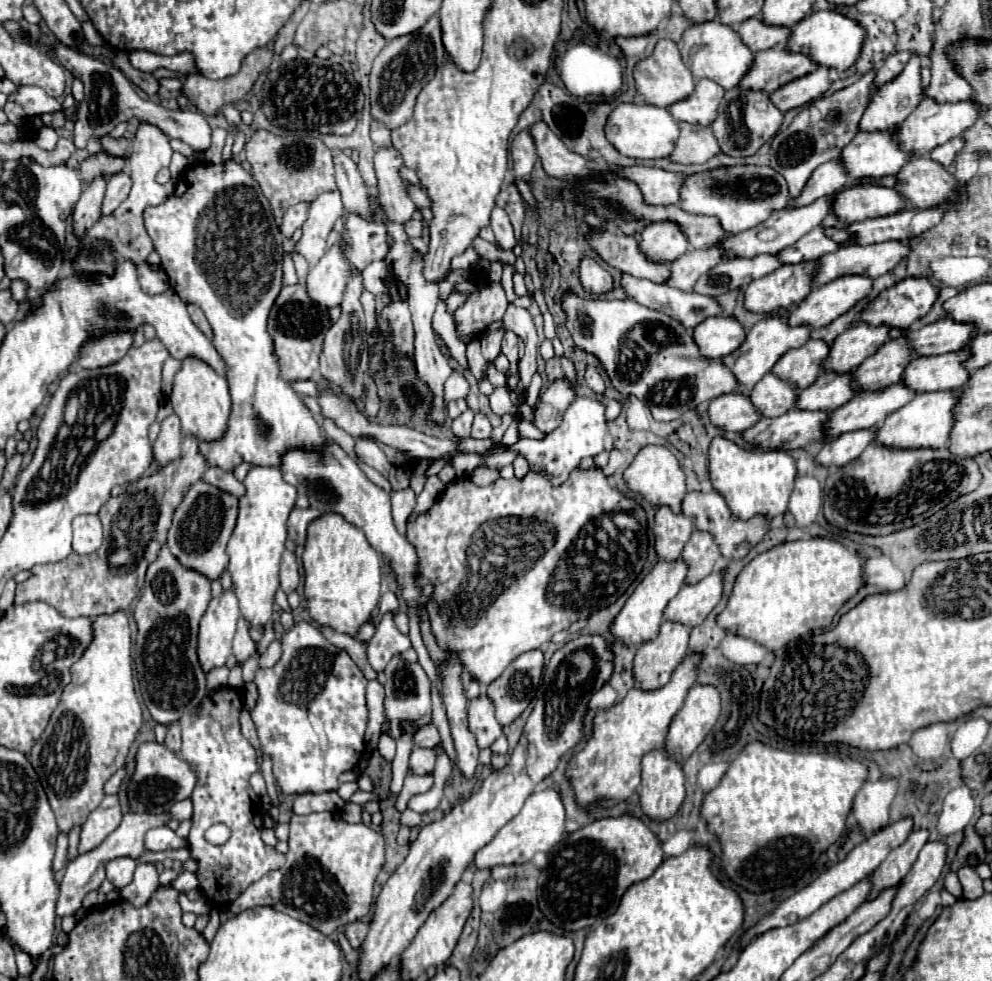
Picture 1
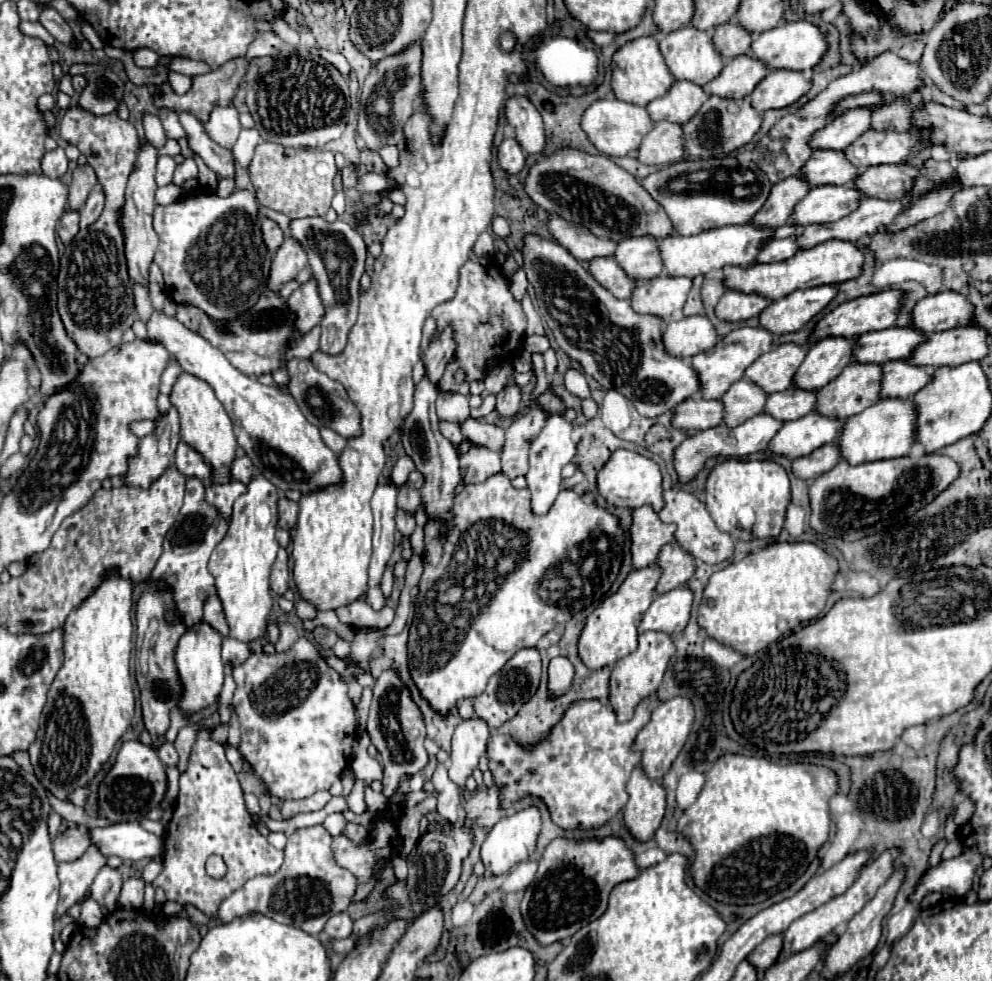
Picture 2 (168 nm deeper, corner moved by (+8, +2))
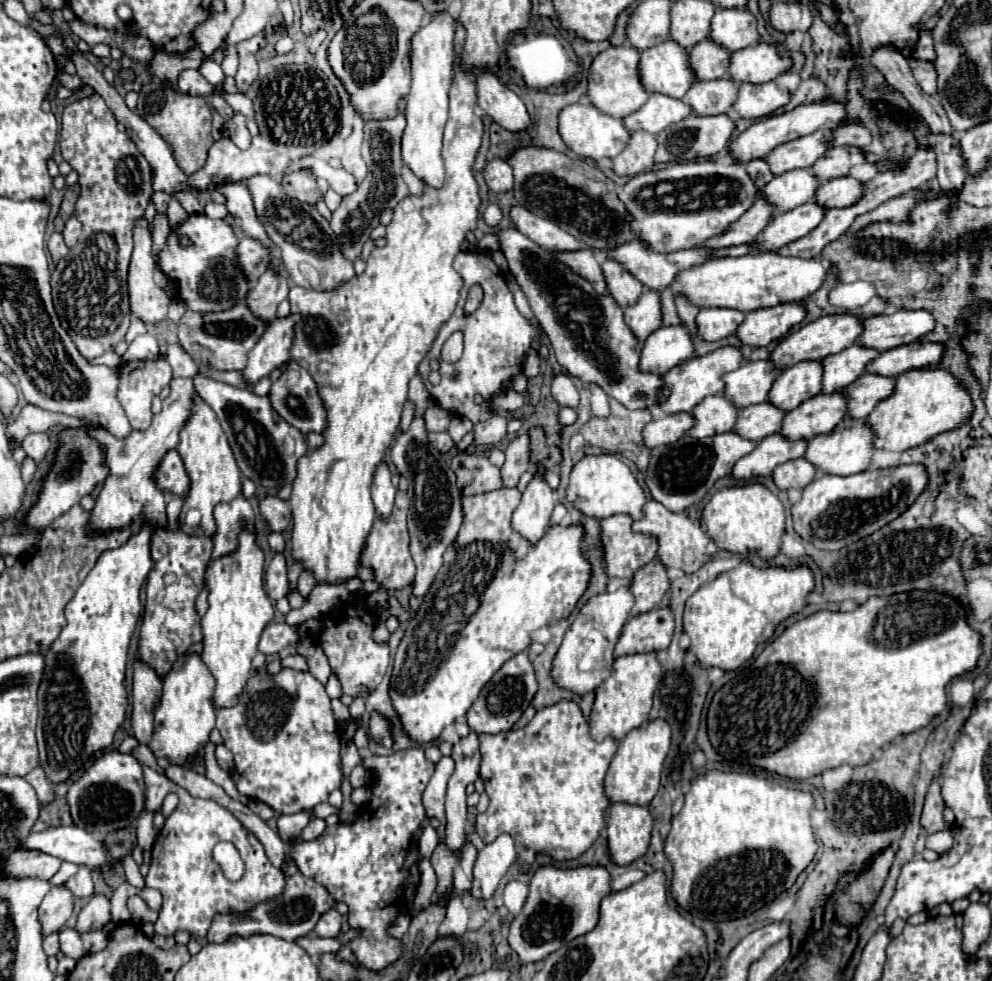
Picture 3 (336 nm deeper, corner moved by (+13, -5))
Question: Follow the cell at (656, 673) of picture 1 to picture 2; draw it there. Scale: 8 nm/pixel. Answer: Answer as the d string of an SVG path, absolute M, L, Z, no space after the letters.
M647 631L639 635L637 649L625 659L617 661L617 665L611 671L611 679L609 679L609 705L613 707L617 721L629 721L635 713L635 707L657 691L673 653L675 653L675 645L667 633Z

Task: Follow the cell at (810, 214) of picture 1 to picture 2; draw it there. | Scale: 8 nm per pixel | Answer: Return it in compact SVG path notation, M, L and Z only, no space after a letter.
M731 225L723 229L709 229L695 237L669 235L659 239L659 253L667 277L697 277L725 265L749 265L755 261L759 247L771 237L771 229L757 229L753 225Z

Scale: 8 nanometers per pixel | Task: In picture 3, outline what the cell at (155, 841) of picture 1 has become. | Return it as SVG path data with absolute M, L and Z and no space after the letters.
M58 826L58 828L38 832L38 834L32 832L24 848L40 850L60 860L84 864L88 868L102 866L108 862L106 846L102 844L102 838L96 838L78 826Z

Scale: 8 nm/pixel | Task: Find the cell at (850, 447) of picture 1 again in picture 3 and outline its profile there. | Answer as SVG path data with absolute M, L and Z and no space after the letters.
M798 458L798 460L790 460L786 464L780 464L774 472L774 484L780 490L790 490L790 488L806 488L806 484L810 484L810 480L814 480L818 474L816 466L812 462L808 462L806 458Z

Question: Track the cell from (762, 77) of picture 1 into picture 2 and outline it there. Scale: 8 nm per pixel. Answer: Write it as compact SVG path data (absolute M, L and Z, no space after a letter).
M739 55L723 67L723 71L719 73L719 77L715 77L715 81L703 85L703 91L707 95L727 99L747 97L765 75L767 67L763 65L763 61L753 59L751 55Z

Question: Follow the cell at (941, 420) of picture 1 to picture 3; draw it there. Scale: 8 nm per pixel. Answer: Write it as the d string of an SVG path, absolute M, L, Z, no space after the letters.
M846 418L832 432L812 438L808 442L808 450L804 458L808 458L820 472L850 476L850 474L864 472L870 466L872 452L874 452L874 430L870 428L870 424L866 424L864 420Z

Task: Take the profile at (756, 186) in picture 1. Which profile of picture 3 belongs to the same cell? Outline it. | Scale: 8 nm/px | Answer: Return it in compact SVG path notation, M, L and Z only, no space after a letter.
M676 162L662 170L638 174L618 194L634 216L632 230L656 252L692 248L722 234L758 198L758 188L744 166L722 166L718 162Z

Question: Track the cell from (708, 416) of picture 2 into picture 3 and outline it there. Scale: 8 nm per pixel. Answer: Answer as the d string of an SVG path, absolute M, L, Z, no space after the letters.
M690 412L666 414L660 420L652 420L644 428L644 444L648 448L656 448L662 444L674 444L674 440L680 440L694 424L696 424L696 418Z

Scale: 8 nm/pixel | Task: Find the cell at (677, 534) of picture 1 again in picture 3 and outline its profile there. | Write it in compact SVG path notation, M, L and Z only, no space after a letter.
M614 514L600 522L608 576L632 578L638 568L644 568L656 558L658 540L650 534L634 532L632 524L634 520L626 514Z

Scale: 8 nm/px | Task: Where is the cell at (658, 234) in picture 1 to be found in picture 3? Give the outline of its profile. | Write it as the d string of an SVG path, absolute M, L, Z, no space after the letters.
M608 258L602 262L602 272L606 276L610 296L622 308L626 308L628 304L634 304L640 298L642 288L644 288L642 282L634 280L634 276L630 276L630 272L626 272L626 268L622 268L622 264Z

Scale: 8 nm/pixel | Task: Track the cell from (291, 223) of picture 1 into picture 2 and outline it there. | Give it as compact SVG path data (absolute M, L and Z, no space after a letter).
M271 219L261 221L261 233L263 233L263 241L265 241L269 251L277 251L281 247L283 239L285 239L283 231L279 229L279 225L275 221L271 221Z

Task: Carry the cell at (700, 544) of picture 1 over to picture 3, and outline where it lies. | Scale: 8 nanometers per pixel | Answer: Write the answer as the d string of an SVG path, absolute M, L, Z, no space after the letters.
M656 558L640 568L632 578L632 594L636 598L632 614L642 614L656 608L668 594L672 582L666 574L666 566Z

